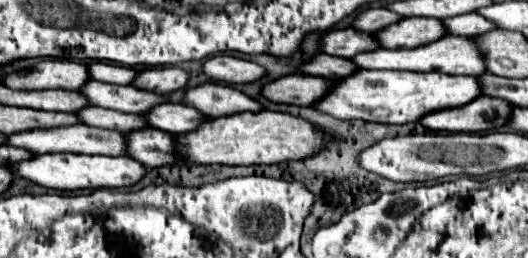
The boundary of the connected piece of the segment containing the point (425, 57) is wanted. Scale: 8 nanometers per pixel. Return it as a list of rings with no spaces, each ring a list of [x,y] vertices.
[[[444,36],[436,42],[418,46],[418,48],[404,48],[404,50],[372,50],[364,54],[356,54],[350,58],[358,68],[376,68],[376,70],[408,70],[408,72],[444,72],[450,76],[480,76],[484,74],[484,60],[476,52],[474,42],[466,36]]]

